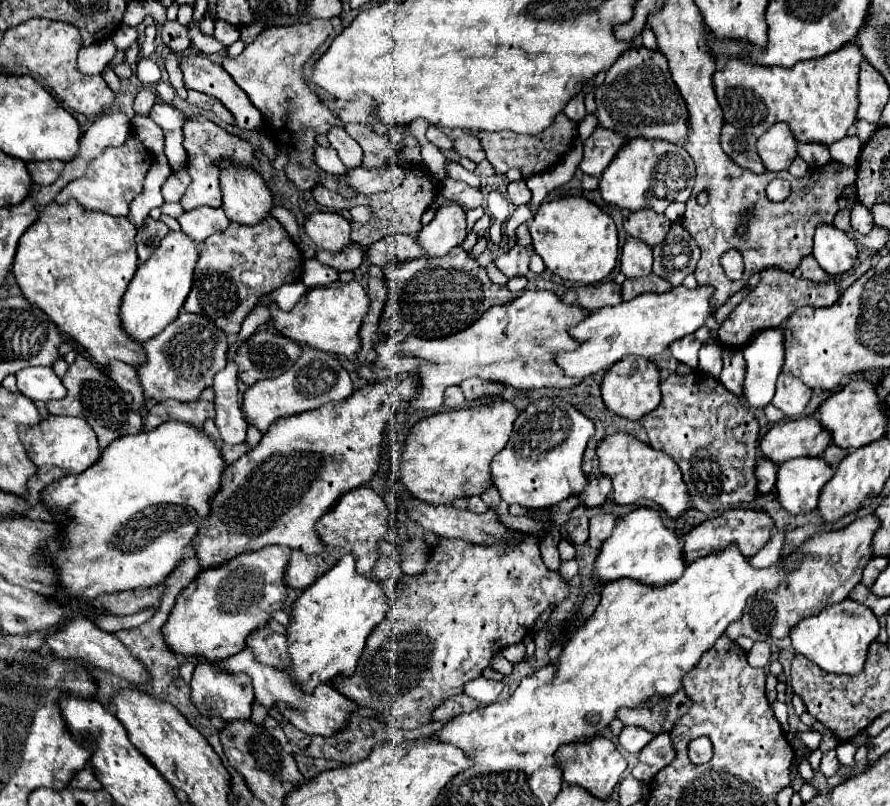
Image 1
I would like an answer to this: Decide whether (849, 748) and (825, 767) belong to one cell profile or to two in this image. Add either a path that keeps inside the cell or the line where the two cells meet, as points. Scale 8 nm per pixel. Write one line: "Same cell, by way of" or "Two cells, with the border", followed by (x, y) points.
Two cells, with the border (835, 749), (837, 753), (837, 759), (841, 763), (842, 767)

